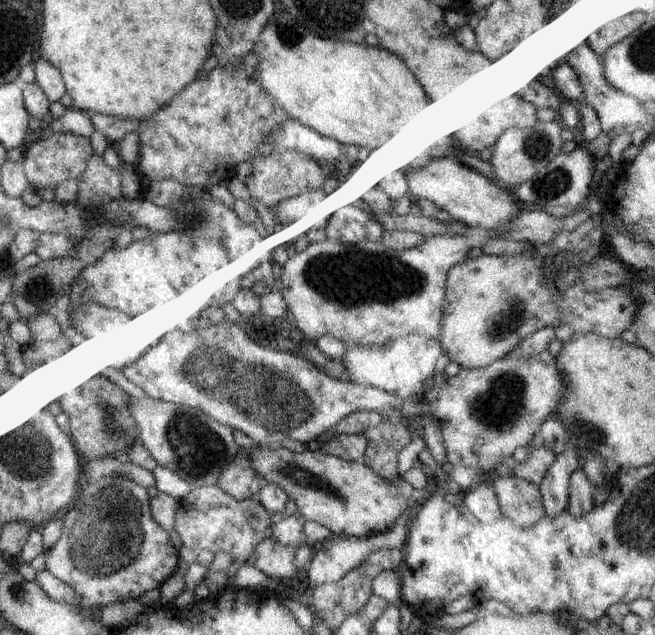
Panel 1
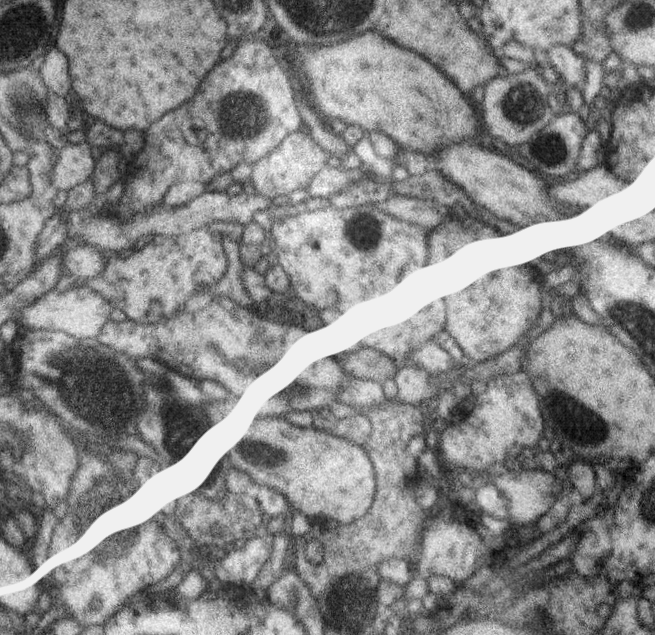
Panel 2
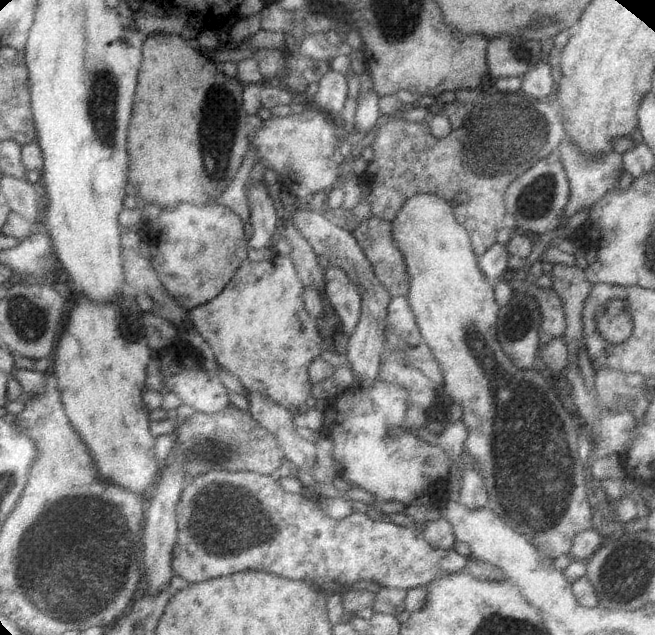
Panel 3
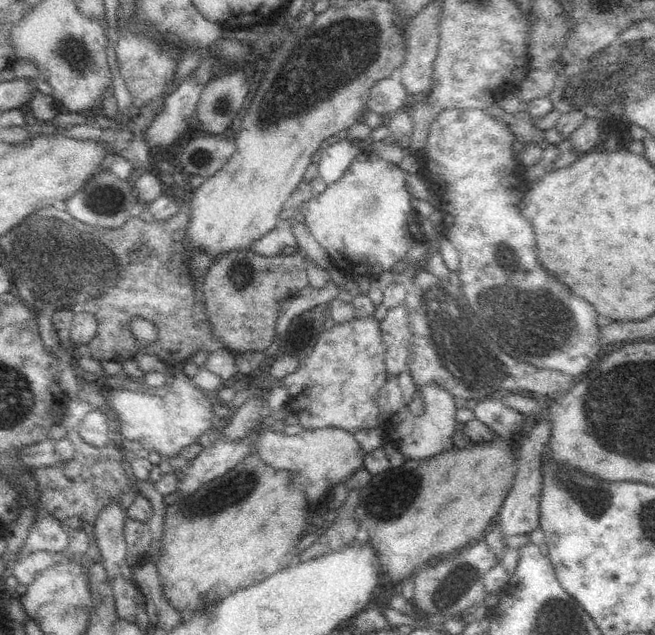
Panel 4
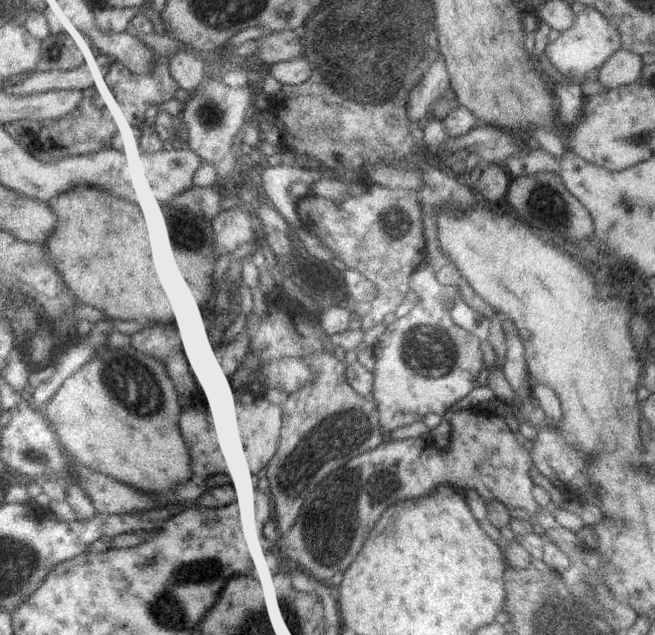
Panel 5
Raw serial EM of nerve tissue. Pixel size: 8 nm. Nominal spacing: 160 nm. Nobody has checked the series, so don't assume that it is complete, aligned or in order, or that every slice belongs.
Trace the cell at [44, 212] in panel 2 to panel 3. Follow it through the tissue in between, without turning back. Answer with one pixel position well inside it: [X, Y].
[493, 624]

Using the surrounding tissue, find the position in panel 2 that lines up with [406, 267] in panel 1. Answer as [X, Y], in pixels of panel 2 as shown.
[394, 231]

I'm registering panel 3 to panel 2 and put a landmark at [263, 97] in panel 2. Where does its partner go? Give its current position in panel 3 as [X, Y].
[206, 521]

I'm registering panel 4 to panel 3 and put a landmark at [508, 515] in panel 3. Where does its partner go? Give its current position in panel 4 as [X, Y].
[366, 67]

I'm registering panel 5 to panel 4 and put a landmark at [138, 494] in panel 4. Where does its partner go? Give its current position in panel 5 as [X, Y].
[137, 128]

